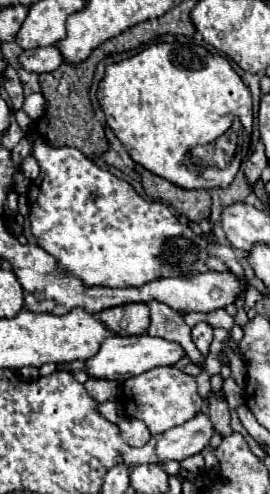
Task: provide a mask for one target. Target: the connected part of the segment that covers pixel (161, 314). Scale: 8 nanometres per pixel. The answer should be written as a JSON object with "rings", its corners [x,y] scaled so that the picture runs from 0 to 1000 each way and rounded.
{"rings":[[[552,609],[544,617],[559,626],[559,658],[552,658],[544,674],[663,694],[693,711],[693,719],[715,735],[752,739],[752,719],[715,698],[707,662],[693,662],[693,654],[678,650],[678,638],[663,630],[641,630],[626,617],[589,613],[589,609]]]}

